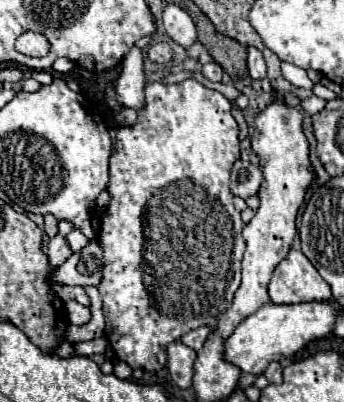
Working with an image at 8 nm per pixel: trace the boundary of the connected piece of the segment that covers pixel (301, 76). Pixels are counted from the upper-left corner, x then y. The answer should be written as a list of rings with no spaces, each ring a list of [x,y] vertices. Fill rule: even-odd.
[[[282,62],[282,74],[288,82],[304,89],[313,89],[314,83],[309,79],[306,70],[288,62]]]

